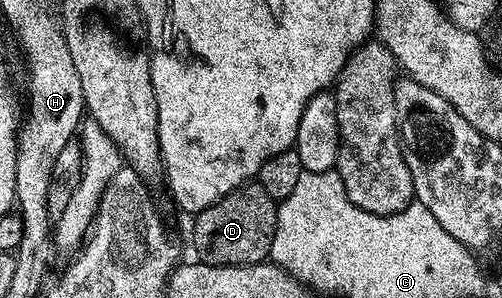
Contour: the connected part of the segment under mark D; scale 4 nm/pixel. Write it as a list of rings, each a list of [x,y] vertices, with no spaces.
[[[248,183],[225,195],[213,207],[194,214],[195,249],[204,265],[258,265],[271,256],[277,203],[258,183]]]

